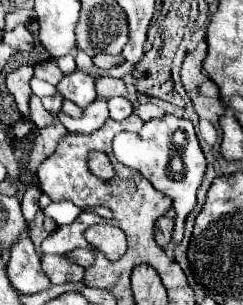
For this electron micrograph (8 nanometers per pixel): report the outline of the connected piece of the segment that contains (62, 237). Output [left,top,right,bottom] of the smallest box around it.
[43,211,107,254]

